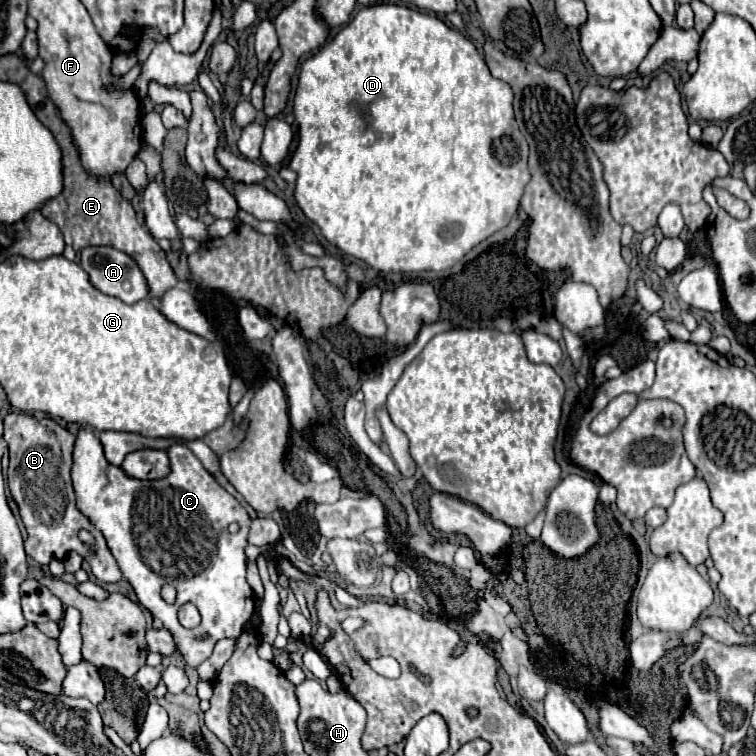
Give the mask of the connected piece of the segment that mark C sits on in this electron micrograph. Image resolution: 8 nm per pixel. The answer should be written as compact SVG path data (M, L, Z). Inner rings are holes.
M81 426L73 446L73 488L77 498L77 508L85 514L91 524L105 536L111 554L117 560L123 578L133 586L139 602L163 622L163 626L173 634L177 642L177 650L183 654L189 666L199 666L213 652L213 646L221 638L241 636L243 626L251 620L255 612L253 590L245 578L245 554L243 548L247 544L249 532L249 514L245 508L223 490L217 480L203 468L203 464L193 456L193 452L183 442L173 442L167 448L171 472L157 480L137 480L127 476L119 466L113 466L105 460L99 438L91 428ZM231 522L239 524L239 532L231 534L227 526ZM165 584L173 584L177 590L177 602L173 606L165 604L161 598L161 588ZM191 602L201 612L201 624L193 630L187 630L177 620L177 610L181 604Z

